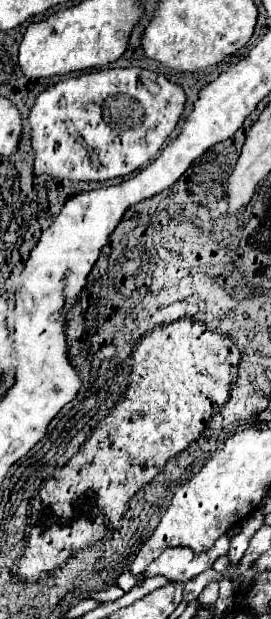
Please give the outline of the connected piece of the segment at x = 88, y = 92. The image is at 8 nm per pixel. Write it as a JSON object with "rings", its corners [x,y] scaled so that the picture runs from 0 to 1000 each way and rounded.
{"rings":[[[406,110],[303,120],[288,126],[251,126],[214,132],[207,139],[162,145],[111,181],[118,200],[118,239],[133,246],[125,255],[125,281],[185,281],[199,288],[251,291],[413,291],[494,275],[524,271],[554,262],[576,246],[598,239],[613,223],[642,213],[686,168],[679,145],[627,132],[598,120],[568,120],[524,110]]]}

